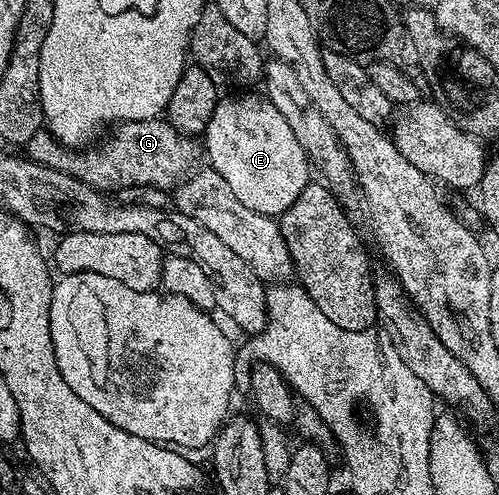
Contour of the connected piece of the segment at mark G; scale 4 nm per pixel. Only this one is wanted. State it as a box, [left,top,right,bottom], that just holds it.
[26,117,198,193]

